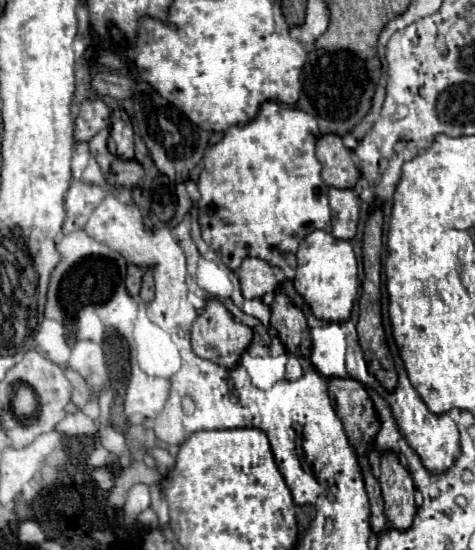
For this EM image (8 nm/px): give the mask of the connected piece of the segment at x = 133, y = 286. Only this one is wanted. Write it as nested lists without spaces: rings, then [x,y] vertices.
[[[128,266],[126,274],[126,290],[130,296],[138,296],[140,292],[140,282],[142,282],[142,270],[136,266]]]

